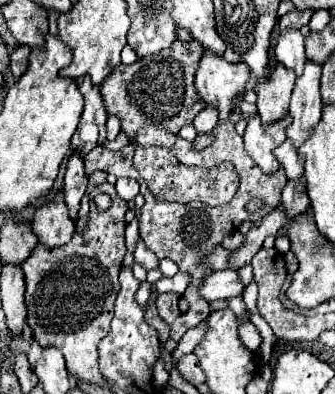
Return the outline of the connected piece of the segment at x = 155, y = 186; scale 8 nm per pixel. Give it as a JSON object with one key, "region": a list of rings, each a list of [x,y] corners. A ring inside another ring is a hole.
{"region":[[[137,146],[133,164],[135,164],[135,170],[145,178],[151,194],[159,200],[169,200],[169,202],[179,202],[179,204],[201,200],[209,206],[219,206],[223,202],[229,202],[235,196],[237,186],[239,186],[239,178],[235,170],[231,168],[231,164],[227,164],[227,170],[179,166],[177,158],[167,148]]]}

